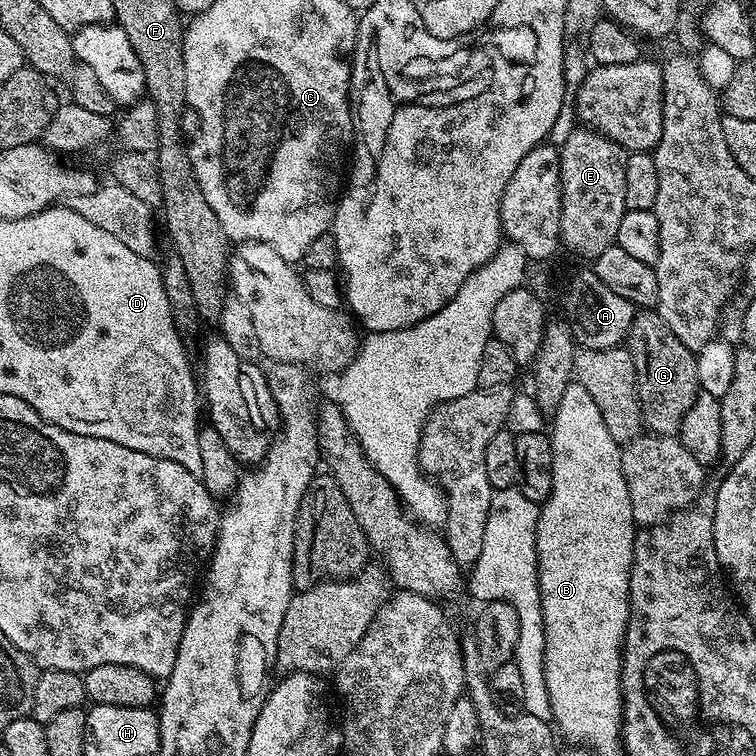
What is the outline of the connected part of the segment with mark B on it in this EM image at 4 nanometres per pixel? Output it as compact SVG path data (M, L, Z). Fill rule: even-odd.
M575 382L566 386L562 393L562 402L558 402L558 410L550 420L552 438L552 492L540 508L540 517L536 527L536 577L540 583L540 609L544 623L544 677L546 678L546 694L550 694L550 710L555 727L568 740L576 744L589 744L596 748L600 740L621 739L620 720L622 721L622 689L620 687L620 666L624 647L624 631L628 629L628 583L632 569L632 555L636 545L637 525L632 519L630 510L630 490L626 486L624 471L620 465L621 445L606 430L602 420L602 412L594 403L594 398L586 390L586 386Z

